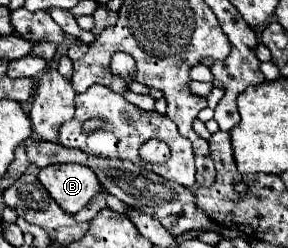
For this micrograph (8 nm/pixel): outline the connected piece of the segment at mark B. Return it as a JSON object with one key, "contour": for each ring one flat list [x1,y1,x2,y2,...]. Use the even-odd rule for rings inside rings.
{"contour":[[73,163,43,167,37,177,57,205,69,215,81,211,93,199,93,195,101,193,103,189,89,167]]}

